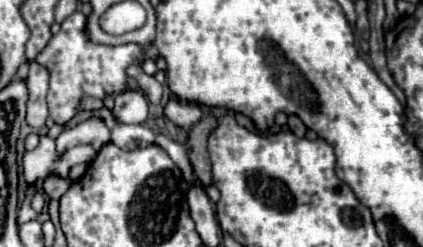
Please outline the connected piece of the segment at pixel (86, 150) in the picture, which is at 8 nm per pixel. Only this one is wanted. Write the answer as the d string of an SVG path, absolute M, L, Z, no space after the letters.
M49 135L41 137L41 143L35 151L27 151L23 157L23 173L27 183L43 177L63 177L69 179L73 165L89 163L95 157L91 145L75 145L63 153L55 149L55 139Z

